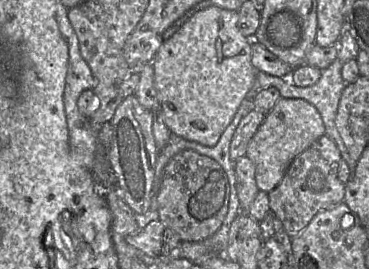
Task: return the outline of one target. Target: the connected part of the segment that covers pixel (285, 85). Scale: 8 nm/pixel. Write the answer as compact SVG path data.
M336 58L330 66L321 71L320 79L308 87L297 87L289 77L276 77L264 72L257 72L256 80L262 89L275 87L282 98L304 99L315 106L325 125L325 135L340 151L346 147L335 125L335 118L343 89L347 85L341 74L343 64Z

